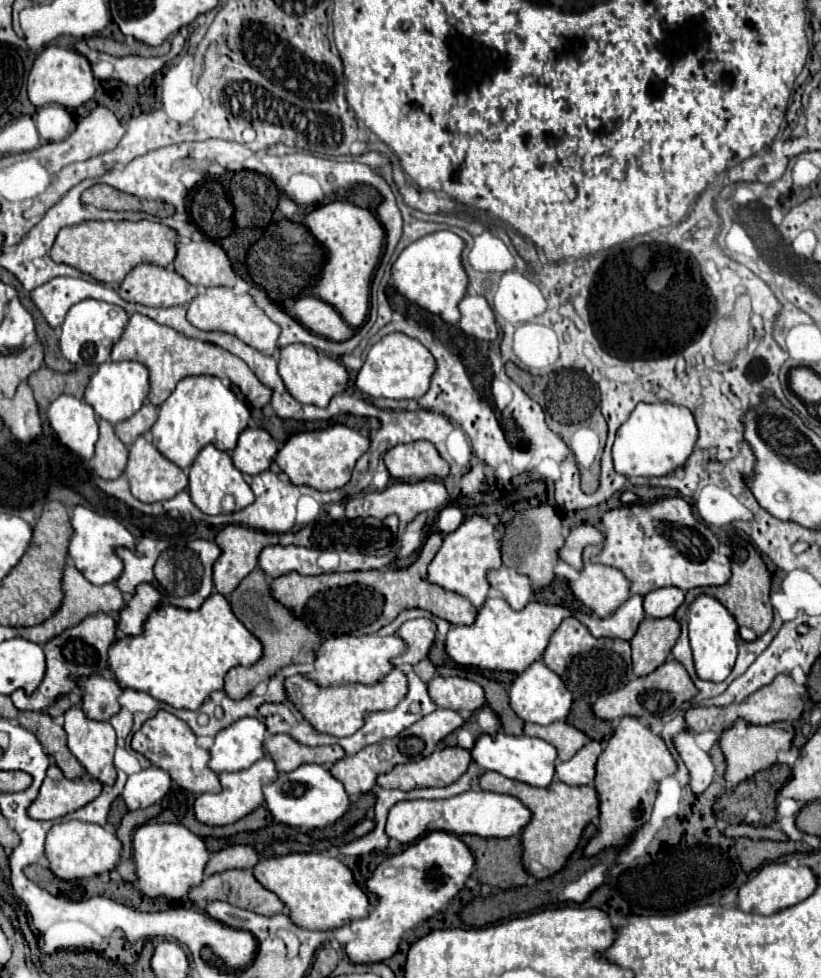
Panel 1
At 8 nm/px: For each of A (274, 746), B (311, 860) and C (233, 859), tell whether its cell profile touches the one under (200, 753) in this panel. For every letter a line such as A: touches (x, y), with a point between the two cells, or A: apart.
A: apart
B: apart
C: apart

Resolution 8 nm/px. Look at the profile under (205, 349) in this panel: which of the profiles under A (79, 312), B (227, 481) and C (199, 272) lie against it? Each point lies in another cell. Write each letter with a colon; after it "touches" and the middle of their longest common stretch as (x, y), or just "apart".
A: touches (120, 337)
B: apart
C: apart

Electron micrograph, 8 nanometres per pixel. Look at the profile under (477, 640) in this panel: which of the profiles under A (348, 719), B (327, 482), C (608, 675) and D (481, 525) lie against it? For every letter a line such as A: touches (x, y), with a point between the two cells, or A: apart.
A: apart
B: apart
C: touches (552, 635)
D: touches (484, 602)

